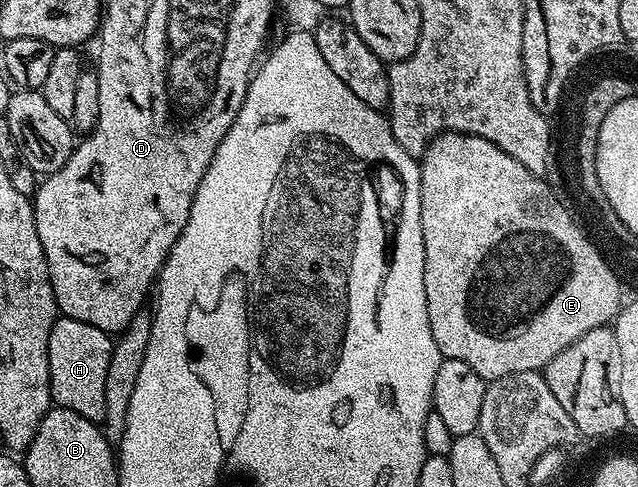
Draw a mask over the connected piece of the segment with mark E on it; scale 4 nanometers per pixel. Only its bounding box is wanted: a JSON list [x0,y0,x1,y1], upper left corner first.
[419,131,621,381]

